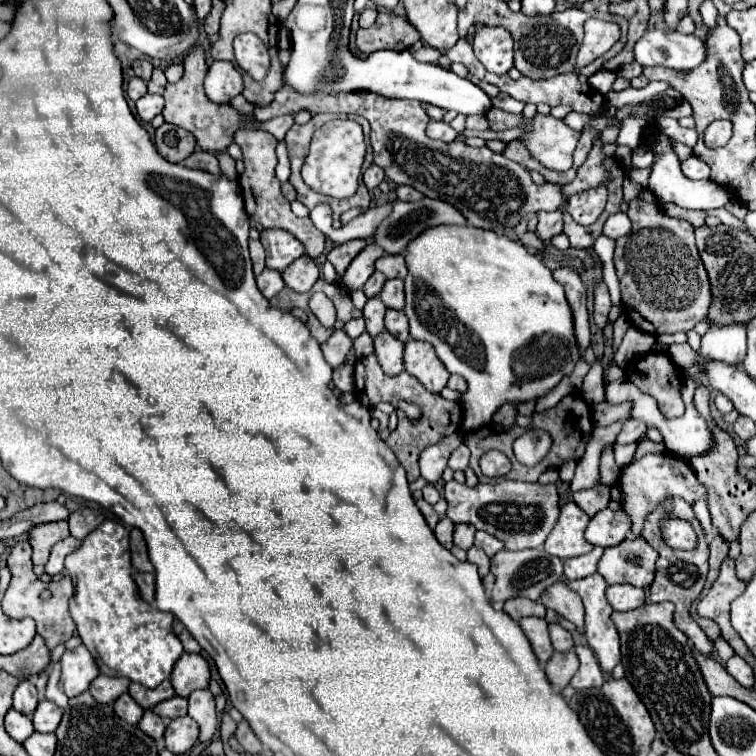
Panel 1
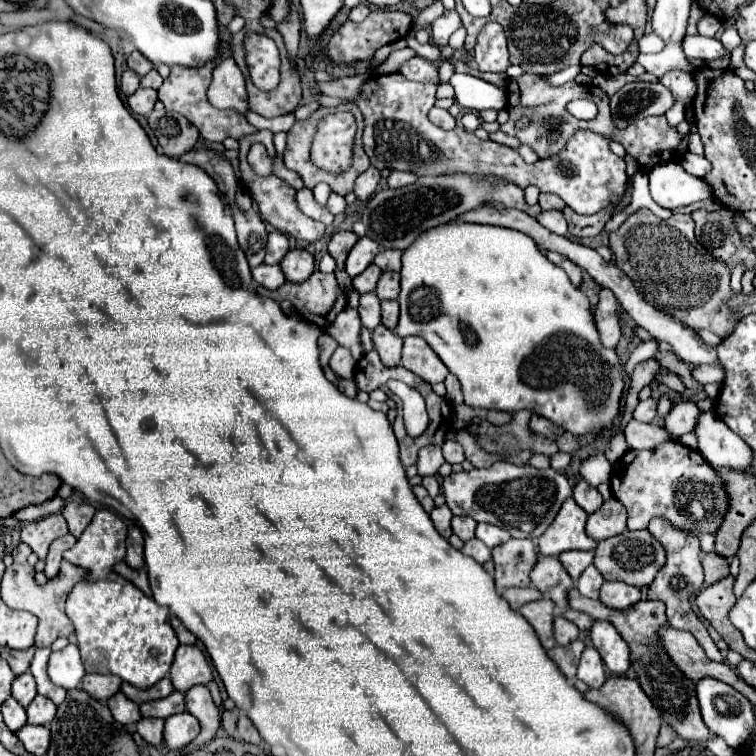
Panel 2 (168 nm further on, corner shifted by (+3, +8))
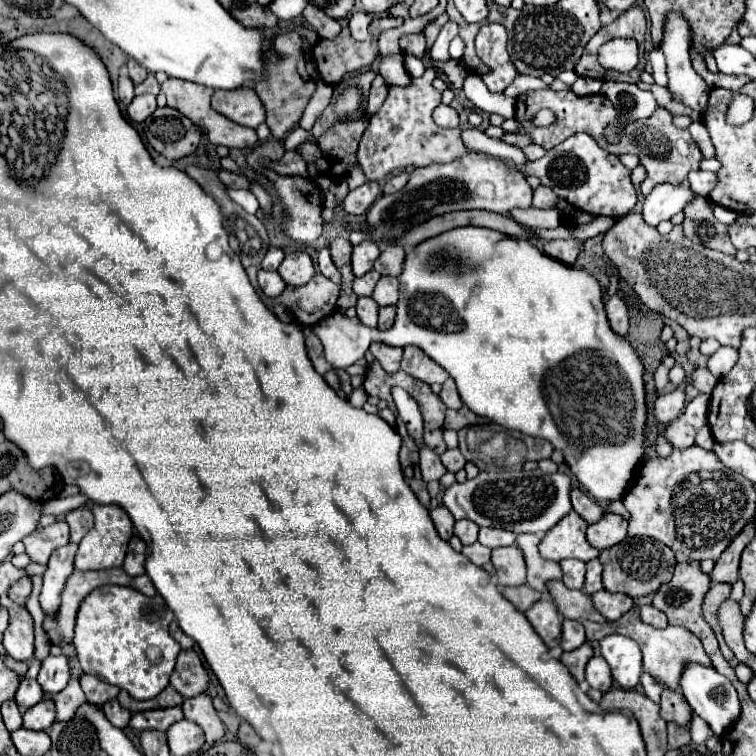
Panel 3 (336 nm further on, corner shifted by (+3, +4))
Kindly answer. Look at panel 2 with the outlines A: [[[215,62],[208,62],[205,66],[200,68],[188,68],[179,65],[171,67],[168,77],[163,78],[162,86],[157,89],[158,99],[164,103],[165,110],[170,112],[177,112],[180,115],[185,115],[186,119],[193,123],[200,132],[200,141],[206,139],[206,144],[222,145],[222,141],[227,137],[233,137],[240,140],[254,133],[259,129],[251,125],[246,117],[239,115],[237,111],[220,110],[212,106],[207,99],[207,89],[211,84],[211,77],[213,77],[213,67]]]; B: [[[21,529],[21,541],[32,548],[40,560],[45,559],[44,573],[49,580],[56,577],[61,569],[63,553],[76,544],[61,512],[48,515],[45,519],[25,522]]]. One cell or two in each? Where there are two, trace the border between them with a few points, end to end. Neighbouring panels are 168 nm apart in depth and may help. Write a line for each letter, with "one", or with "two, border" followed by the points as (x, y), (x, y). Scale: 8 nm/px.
A: one
B: two, border (69, 532), (56, 538), (49, 545), (45, 558)

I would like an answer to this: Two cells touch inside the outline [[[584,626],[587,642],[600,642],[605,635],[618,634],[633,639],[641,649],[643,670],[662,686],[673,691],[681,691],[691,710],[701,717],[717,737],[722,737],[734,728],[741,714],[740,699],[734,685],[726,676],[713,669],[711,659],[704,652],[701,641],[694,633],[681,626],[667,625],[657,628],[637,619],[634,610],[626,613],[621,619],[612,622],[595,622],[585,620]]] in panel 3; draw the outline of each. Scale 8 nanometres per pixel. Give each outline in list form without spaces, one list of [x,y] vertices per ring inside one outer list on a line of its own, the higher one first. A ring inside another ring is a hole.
[[[634,610],[626,613],[621,619],[612,622],[595,622],[585,620],[584,626],[587,642],[600,642],[605,635],[618,634],[633,639],[641,649],[643,656],[643,670],[651,675],[652,678],[662,686],[668,687],[673,691],[681,690],[680,678],[683,668],[688,663],[699,663],[707,667],[713,667],[708,654],[704,652],[701,641],[696,638],[694,633],[681,626],[667,625],[666,628],[657,628],[647,625],[641,619],[637,619]]]
[[[688,663],[683,668],[679,686],[691,710],[710,725],[709,727],[715,736],[721,738],[734,728],[734,724],[738,722],[741,714],[740,699],[734,685],[730,683],[729,679],[726,679],[726,676],[713,669],[713,667],[707,667],[699,663]]]

